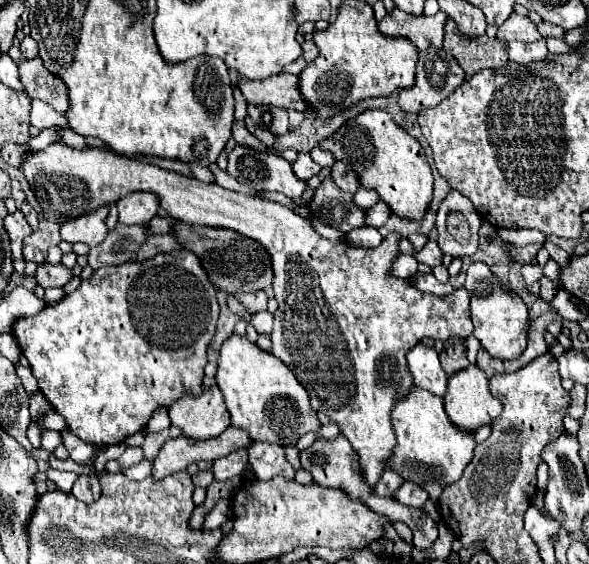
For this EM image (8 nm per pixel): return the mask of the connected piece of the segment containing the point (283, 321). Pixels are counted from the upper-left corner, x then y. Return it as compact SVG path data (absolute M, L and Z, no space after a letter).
M63 141L51 143L41 151L27 153L25 161L21 161L21 171L41 205L43 217L53 223L65 223L73 217L117 203L127 193L147 191L157 195L159 207L177 221L233 229L245 237L259 241L271 255L273 291L275 299L279 301L279 309L275 311L275 325L271 331L273 355L281 359L293 371L299 383L309 391L311 407L341 425L341 433L351 441L353 449L361 457L363 477L371 487L381 477L385 461L395 445L391 409L395 401L403 399L409 389L413 389L405 361L407 351L423 337L438 337L444 343L451 337L467 339L473 333L473 323L469 317L469 293L465 287L457 287L449 295L431 295L415 289L407 279L389 277L391 263L399 255L397 243L401 237L397 233L385 237L383 243L375 249L353 247L351 243L343 241L331 243L329 239L321 237L307 219L281 203L235 193L219 185L207 185L193 177L165 171L139 159L121 157L107 149L75 149Z

